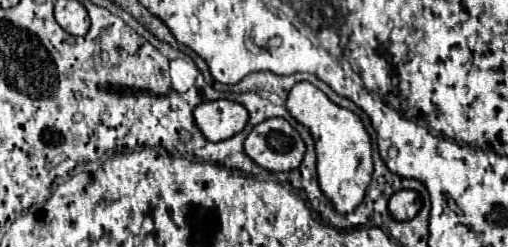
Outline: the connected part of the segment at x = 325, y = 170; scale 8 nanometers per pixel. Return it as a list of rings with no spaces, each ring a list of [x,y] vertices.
[[[300,81],[290,89],[286,97],[286,107],[290,115],[296,121],[300,121],[304,127],[308,127],[312,133],[312,139],[316,143],[316,155],[318,155],[320,189],[334,203],[336,211],[342,211],[342,213],[354,211],[364,199],[364,193],[374,169],[372,141],[364,129],[362,119],[350,109],[344,109],[332,103],[318,87],[314,87],[308,81]]]

